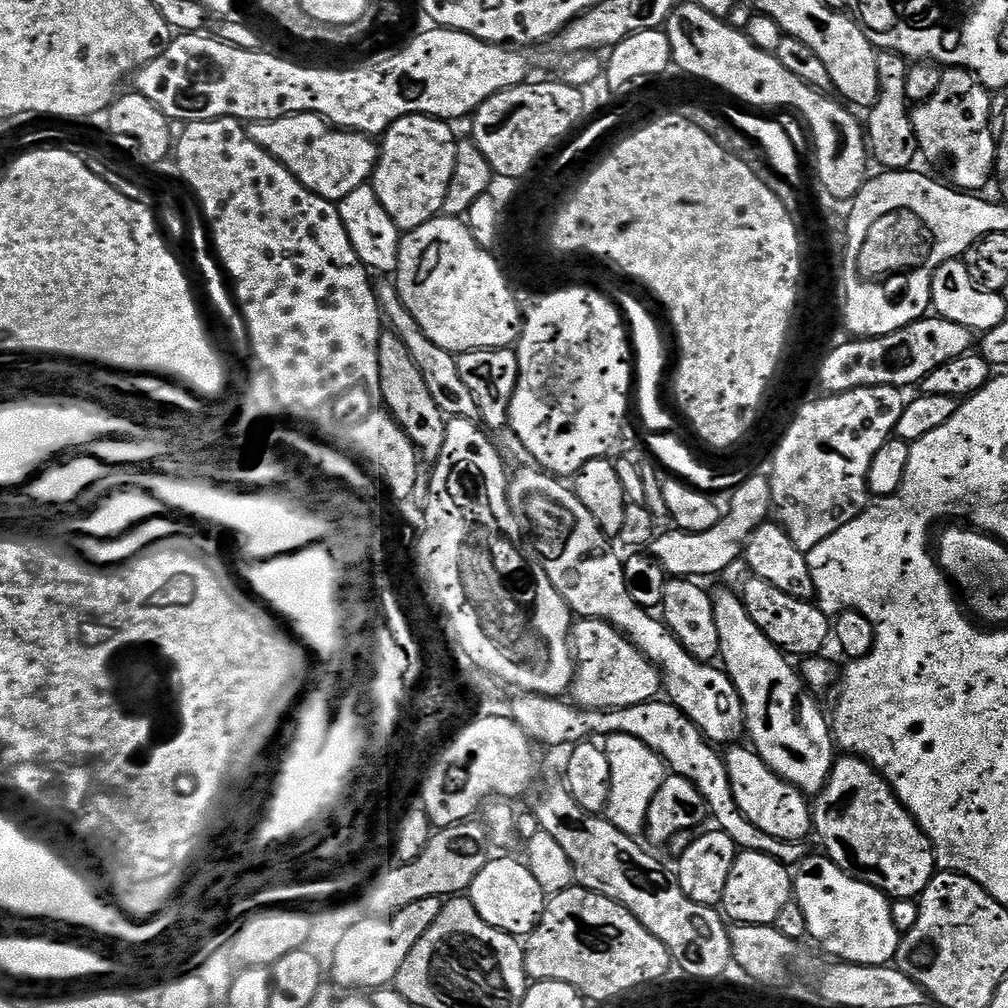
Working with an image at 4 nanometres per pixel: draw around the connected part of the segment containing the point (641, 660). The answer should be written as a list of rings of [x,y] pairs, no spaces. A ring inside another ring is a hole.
[[[577,619],[572,625],[570,643],[576,665],[570,696],[579,707],[608,712],[655,701],[661,695],[659,667],[650,663],[614,625],[605,620]],[[644,684],[648,684],[648,688],[644,688]]]

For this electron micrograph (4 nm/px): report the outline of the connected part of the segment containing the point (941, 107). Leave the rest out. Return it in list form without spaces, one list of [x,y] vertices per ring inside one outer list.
[[[948,68],[944,72],[938,90],[929,100],[912,108],[912,125],[916,141],[920,147],[919,155],[928,160],[948,159],[948,168],[952,171],[951,183],[961,192],[979,193],[988,183],[993,183],[996,170],[997,137],[990,130],[991,100],[993,93],[985,88],[970,72],[962,68]]]

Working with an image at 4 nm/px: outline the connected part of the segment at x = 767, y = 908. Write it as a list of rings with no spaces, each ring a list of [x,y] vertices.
[[[741,851],[730,870],[722,901],[722,912],[732,924],[775,925],[782,906],[793,903],[794,876],[783,862],[770,854]]]

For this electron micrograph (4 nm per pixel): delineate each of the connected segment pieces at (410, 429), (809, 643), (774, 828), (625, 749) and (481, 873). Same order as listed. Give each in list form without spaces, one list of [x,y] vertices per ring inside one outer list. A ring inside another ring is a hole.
[[[381,331],[378,342],[378,370],[380,371],[379,399],[384,399],[383,407],[406,430],[410,442],[425,461],[435,462],[440,457],[442,446],[446,442],[446,417],[438,410],[430,389],[422,378],[422,370],[414,366],[406,342],[402,342],[392,331]],[[425,456],[425,457],[424,457]]]
[[[753,576],[745,581],[742,588],[740,597],[750,618],[781,650],[791,655],[798,654],[800,658],[807,658],[819,655],[824,650],[822,648],[827,640],[829,643],[832,636],[831,619],[813,601],[795,599],[783,594],[782,590],[778,590],[772,583]]]
[[[732,746],[723,757],[726,770],[729,772],[730,786],[741,814],[753,823],[758,830],[786,841],[803,841],[807,832],[814,828],[814,812],[810,807],[809,797],[799,788],[775,776],[762,762],[762,758],[751,747]]]
[[[617,735],[608,743],[603,745],[606,758],[610,758],[610,798],[606,818],[626,835],[639,837],[648,822],[650,802],[658,792],[658,786],[662,786],[664,781],[666,765],[663,757],[654,750],[633,742],[624,735]],[[612,742],[613,744],[608,744]]]
[[[500,854],[489,859],[487,864],[478,870],[474,882],[467,890],[467,897],[472,901],[474,910],[490,926],[502,930],[517,938],[527,938],[542,918],[546,894],[538,886],[538,878],[528,868],[523,859],[515,860],[512,854]]]

